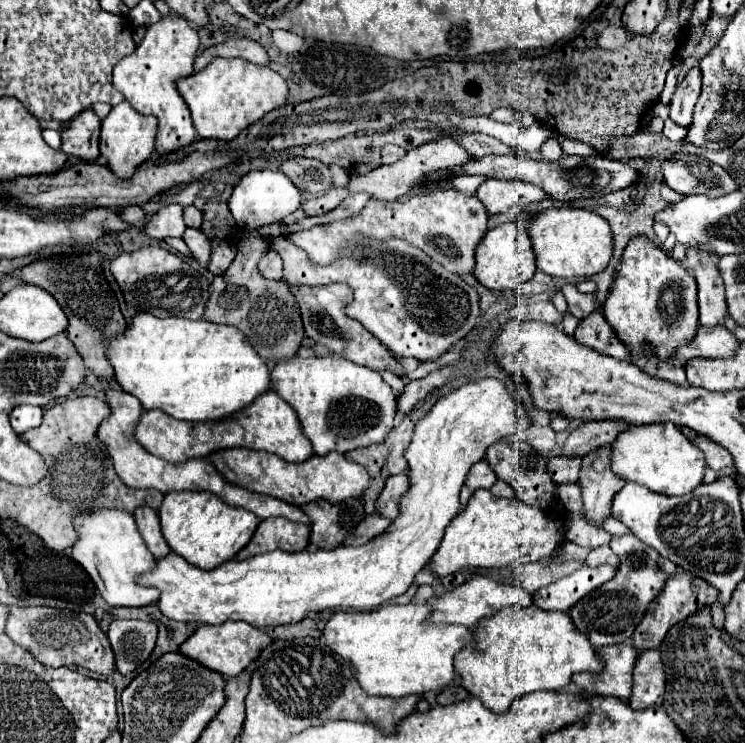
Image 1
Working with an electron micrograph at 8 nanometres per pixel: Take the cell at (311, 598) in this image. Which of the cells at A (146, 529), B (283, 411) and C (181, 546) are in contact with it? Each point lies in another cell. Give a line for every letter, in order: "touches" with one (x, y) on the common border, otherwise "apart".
A: touches (163, 557)
B: apart
C: touches (197, 565)

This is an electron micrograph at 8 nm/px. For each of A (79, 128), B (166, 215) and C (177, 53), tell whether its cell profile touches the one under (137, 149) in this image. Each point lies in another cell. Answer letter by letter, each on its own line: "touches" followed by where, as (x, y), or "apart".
A: touches (99, 139)
B: apart
C: touches (146, 114)

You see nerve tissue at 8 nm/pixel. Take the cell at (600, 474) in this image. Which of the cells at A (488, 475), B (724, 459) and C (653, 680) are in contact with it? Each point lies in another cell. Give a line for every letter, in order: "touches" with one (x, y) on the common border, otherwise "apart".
A: apart
B: apart
C: apart

